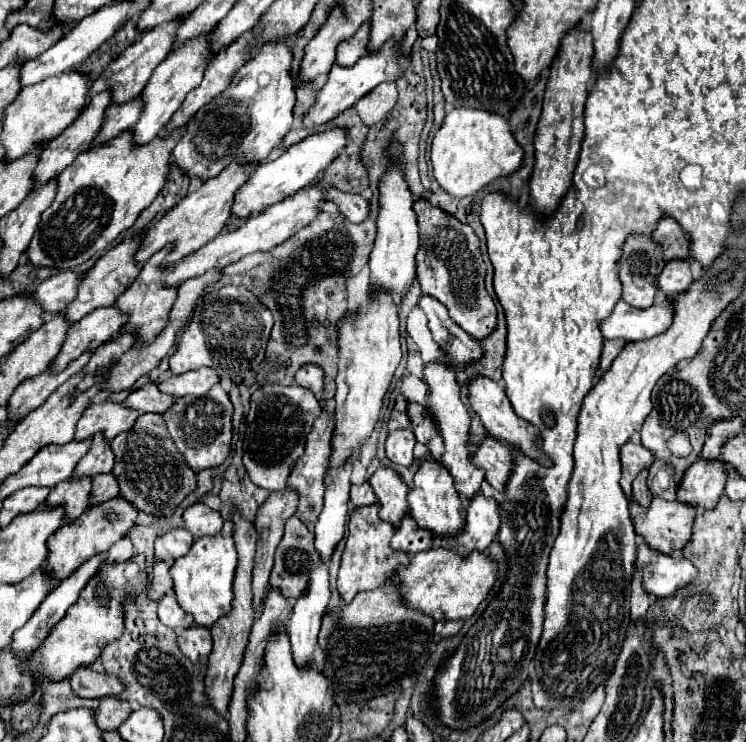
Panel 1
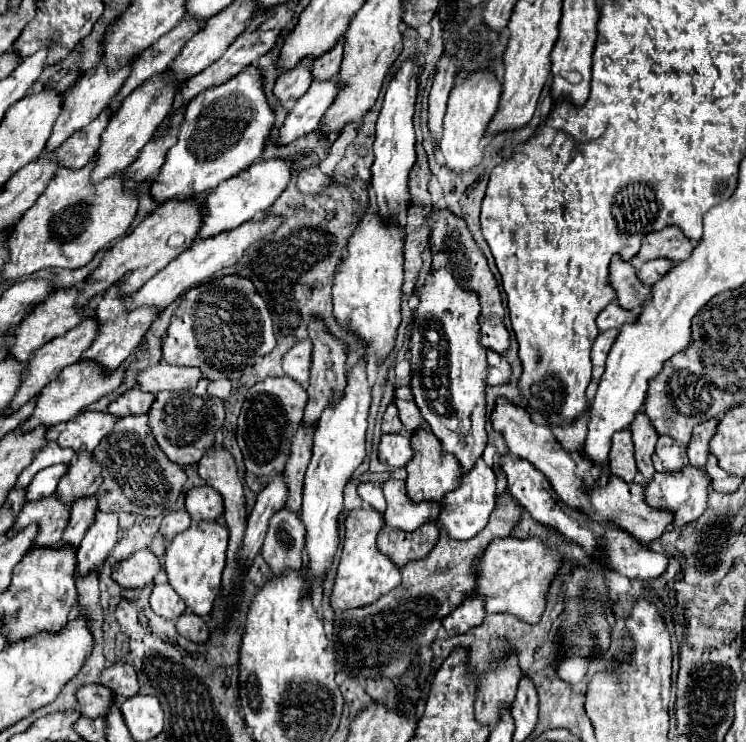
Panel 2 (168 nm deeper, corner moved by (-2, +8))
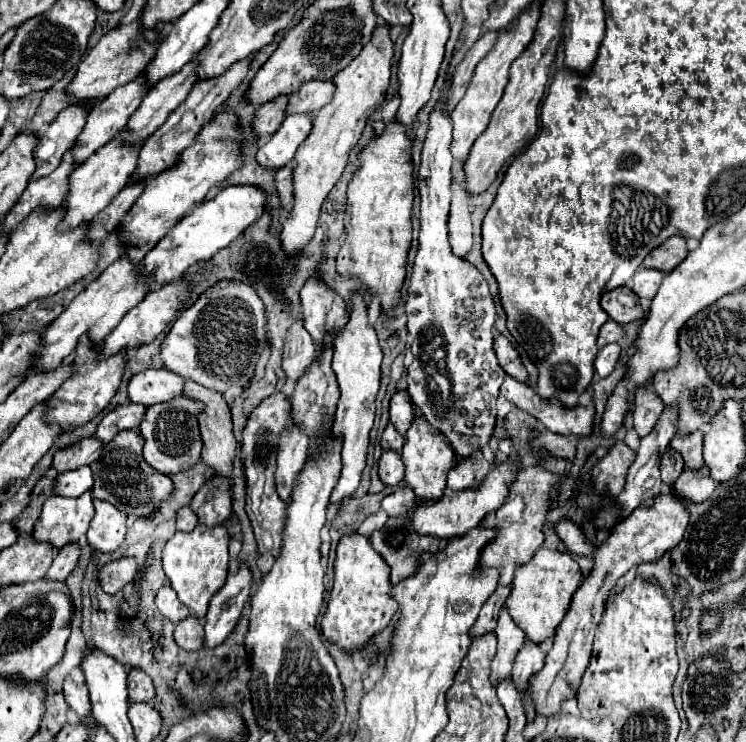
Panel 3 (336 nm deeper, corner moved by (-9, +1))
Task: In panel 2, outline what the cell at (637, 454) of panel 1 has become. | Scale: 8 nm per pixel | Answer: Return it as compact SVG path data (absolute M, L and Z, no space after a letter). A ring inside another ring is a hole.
M630 429L614 433L608 461L610 461L610 473L612 475L622 477L628 483L634 481L636 463L634 463L634 443L632 443Z

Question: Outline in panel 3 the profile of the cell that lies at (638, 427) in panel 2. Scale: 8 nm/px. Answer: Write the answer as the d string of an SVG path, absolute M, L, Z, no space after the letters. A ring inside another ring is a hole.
M649 384L649 388L641 388L641 392L637 392L637 396L633 400L633 418L635 418L635 430L641 438L653 430L663 408L665 408L665 404L653 392L651 384Z

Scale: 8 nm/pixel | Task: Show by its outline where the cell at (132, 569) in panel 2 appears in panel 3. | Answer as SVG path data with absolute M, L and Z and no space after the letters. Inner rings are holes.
M117 558L117 560L107 562L99 570L99 576L97 576L97 580L101 584L101 590L105 594L119 594L119 592L123 592L123 588L133 582L137 568L139 566L137 566L135 558Z

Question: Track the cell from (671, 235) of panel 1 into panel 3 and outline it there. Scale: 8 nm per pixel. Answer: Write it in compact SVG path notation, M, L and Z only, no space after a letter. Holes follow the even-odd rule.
M671 236L669 240L665 240L659 248L655 248L645 260L643 266L645 268L655 268L661 272L671 272L681 260L685 260L685 256L689 254L687 244L681 236Z

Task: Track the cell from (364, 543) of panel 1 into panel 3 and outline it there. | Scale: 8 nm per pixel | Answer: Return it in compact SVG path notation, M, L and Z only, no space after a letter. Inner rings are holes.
M361 534L343 536L335 556L335 584L327 602L327 612L321 618L323 636L347 652L371 642L397 614L397 602L389 596L389 590L389 566L371 548L369 538Z

